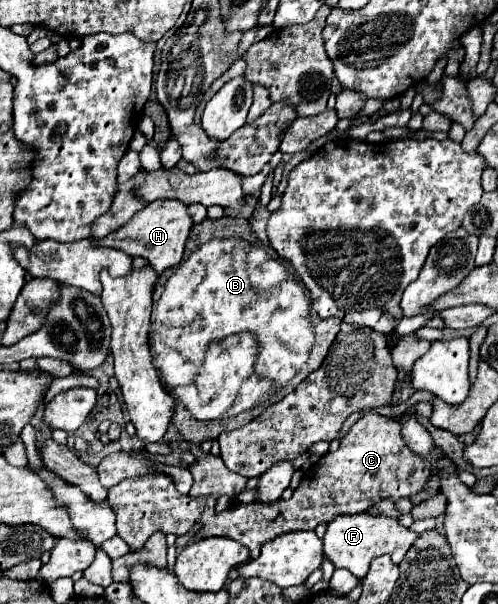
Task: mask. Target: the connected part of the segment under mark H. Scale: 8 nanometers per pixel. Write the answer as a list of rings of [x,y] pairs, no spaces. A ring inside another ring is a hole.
[[[153,201],[145,209],[133,215],[129,223],[125,223],[121,229],[109,233],[103,239],[93,241],[97,247],[115,247],[125,251],[131,257],[143,257],[149,261],[149,265],[161,273],[169,267],[175,267],[183,257],[183,247],[189,237],[189,231],[193,227],[191,217],[187,215],[187,205],[181,201]]]

